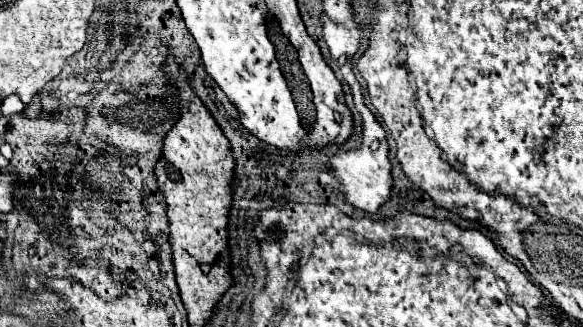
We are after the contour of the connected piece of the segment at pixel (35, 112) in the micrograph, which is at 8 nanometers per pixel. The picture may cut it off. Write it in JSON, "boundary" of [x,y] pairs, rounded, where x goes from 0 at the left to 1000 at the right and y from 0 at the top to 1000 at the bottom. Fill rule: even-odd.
{"boundary":[[[65,284],[55,297],[55,309],[41,327],[38,346],[41,346],[45,358],[51,358],[51,364],[65,364],[65,358],[69,358],[69,346],[72,346],[72,315],[69,315],[69,291],[65,291]]]}

